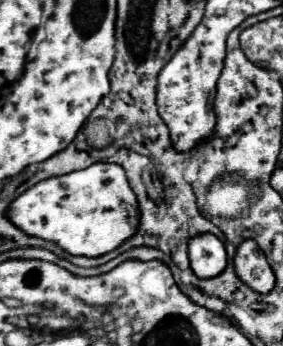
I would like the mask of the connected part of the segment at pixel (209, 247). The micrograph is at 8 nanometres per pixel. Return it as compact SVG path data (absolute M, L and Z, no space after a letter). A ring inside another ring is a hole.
M198 234L188 242L190 268L198 278L214 278L226 268L224 244L214 234Z

